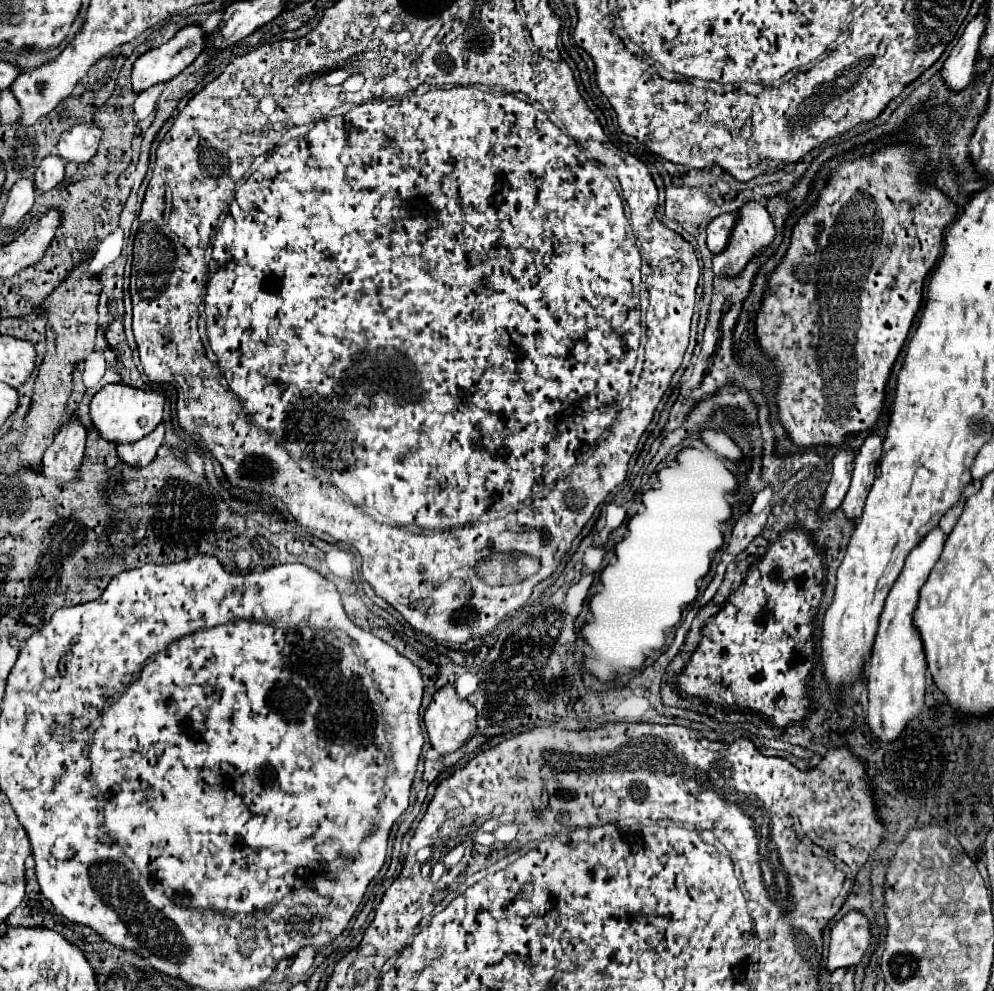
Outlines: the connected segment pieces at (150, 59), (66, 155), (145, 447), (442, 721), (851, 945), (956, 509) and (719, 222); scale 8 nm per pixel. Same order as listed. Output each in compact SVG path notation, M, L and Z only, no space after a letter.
M185 26L183 30L179 30L167 44L161 44L145 54L141 54L135 64L133 64L133 72L131 72L131 88L135 94L155 86L155 84L161 84L161 82L169 82L171 78L175 78L183 68L187 68L203 50L205 42L205 32L199 28L199 26Z
M75 124L71 130L65 130L57 144L57 154L67 162L89 162L101 142L103 130L91 124Z
M159 424L149 436L141 438L137 444L121 444L121 448L117 448L117 454L131 468L147 466L155 458L157 448L163 444L163 434L165 434L165 426Z
M445 686L435 692L429 708L425 710L423 720L431 746L441 756L457 752L477 732L477 712L473 704L461 700L451 686Z
M849 912L831 930L827 970L855 966L871 946L871 922L863 912Z
M963 492L961 502L959 502L959 504L955 504L955 506L953 506L953 510L949 510L949 512L947 512L947 514L941 518L941 524L939 524L939 526L941 526L941 530L943 530L945 534L949 534L949 532L953 530L953 526L957 524L957 520L959 520L959 516L962 514L967 496L969 496L969 494L965 494Z
M721 214L717 218L713 218L707 226L707 246L709 250L721 252L725 248L725 244L729 242L729 230L733 228L733 220L737 216L735 214Z

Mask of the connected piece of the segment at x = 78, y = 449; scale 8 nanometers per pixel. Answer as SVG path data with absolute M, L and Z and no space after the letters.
M73 416L55 436L53 444L43 454L43 476L55 478L61 484L71 482L77 478L81 462L83 462L83 448L85 448L87 430L81 426L77 416Z

